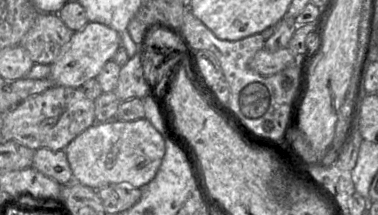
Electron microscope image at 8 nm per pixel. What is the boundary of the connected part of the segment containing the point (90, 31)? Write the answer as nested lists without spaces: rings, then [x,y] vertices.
[[[88,22],[83,29],[73,34],[62,53],[50,64],[49,78],[55,86],[81,88],[88,80],[96,79],[120,46],[120,36],[114,29],[100,23]]]

